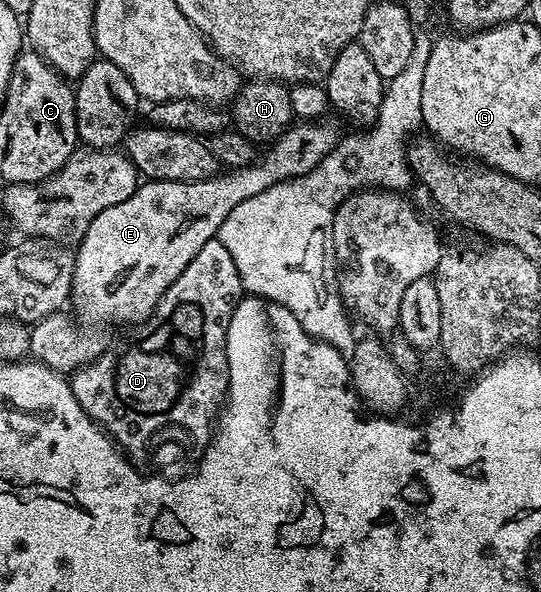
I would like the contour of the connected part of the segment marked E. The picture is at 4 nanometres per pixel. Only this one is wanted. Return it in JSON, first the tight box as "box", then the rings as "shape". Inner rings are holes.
{"box":[69,121,341,325],"shape":[[[327,121],[296,122],[288,127],[285,134],[270,144],[268,151],[271,152],[268,155],[264,154],[250,167],[231,169],[212,179],[204,179],[201,183],[160,179],[143,181],[133,193],[133,197],[121,201],[121,205],[109,205],[109,209],[97,213],[97,217],[93,217],[82,232],[83,240],[75,251],[75,272],[69,300],[70,306],[72,308],[75,306],[74,314],[91,325],[107,325],[103,323],[142,325],[154,313],[155,306],[159,304],[169,285],[173,285],[173,281],[177,281],[177,277],[185,273],[189,261],[193,261],[193,257],[201,253],[201,245],[218,236],[225,217],[229,217],[229,213],[233,213],[233,209],[237,209],[241,201],[261,194],[274,183],[294,179],[296,175],[304,175],[317,167],[322,167],[325,157],[341,138],[341,131],[333,124],[323,122]]]}

